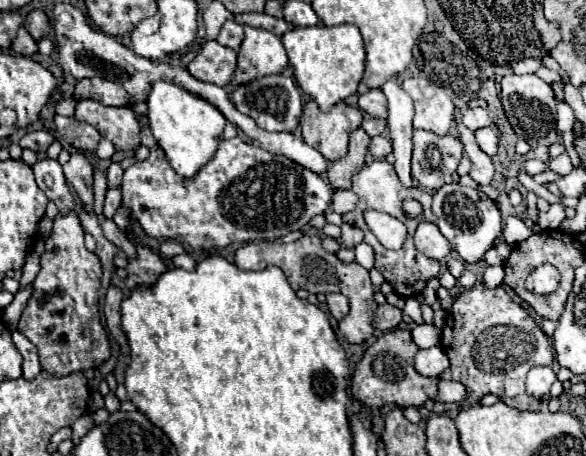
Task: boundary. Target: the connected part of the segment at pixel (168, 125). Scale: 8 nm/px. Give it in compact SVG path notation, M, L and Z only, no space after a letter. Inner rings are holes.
M156 81L148 95L148 119L156 143L166 151L170 165L182 177L192 177L216 151L226 117L206 99L172 81Z

